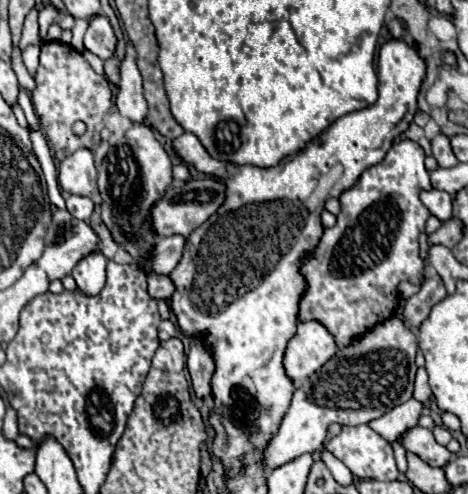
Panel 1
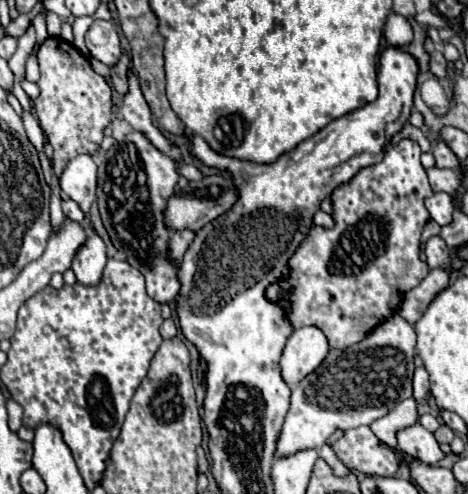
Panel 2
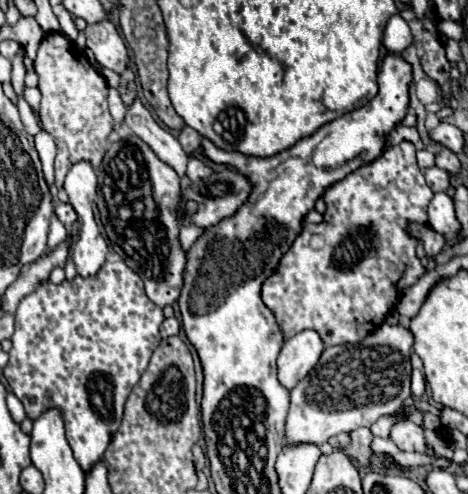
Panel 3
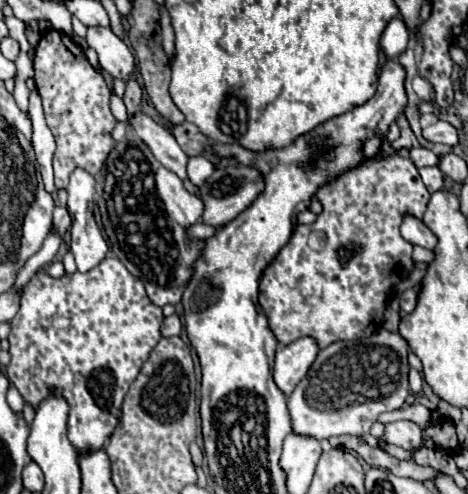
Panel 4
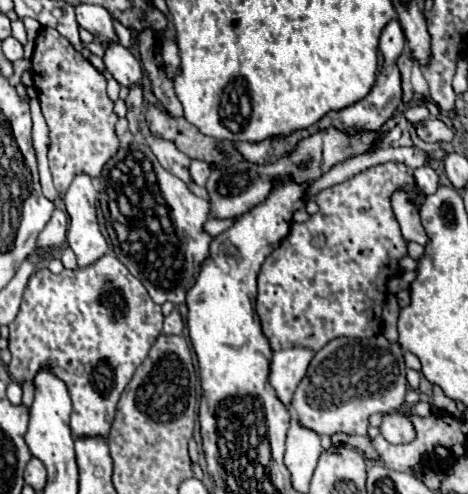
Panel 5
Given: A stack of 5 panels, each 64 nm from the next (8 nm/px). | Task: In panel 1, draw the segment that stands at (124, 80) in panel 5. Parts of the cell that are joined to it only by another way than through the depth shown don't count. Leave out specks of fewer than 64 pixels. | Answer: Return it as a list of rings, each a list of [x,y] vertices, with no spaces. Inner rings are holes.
[[[96,14],[90,18],[90,24],[88,24],[88,30],[84,36],[84,46],[86,46],[86,50],[94,52],[102,60],[112,56],[112,52],[116,48],[116,38],[114,38],[112,26],[106,16]]]

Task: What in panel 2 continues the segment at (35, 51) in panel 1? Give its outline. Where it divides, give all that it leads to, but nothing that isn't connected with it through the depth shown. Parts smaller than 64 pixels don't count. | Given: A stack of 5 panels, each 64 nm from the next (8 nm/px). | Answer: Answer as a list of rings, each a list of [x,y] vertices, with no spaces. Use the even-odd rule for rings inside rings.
[[[32,52],[32,54],[28,56],[28,60],[26,60],[26,78],[28,78],[30,82],[38,82],[38,78],[40,78],[40,72],[38,72],[38,58],[36,58],[34,52]]]

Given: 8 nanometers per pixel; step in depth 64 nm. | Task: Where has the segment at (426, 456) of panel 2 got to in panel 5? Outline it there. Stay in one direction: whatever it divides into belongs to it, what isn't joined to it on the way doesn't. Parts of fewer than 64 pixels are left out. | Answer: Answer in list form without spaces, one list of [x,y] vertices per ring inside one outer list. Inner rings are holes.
[[[394,412],[390,416],[384,416],[384,420],[380,424],[380,434],[390,444],[408,444],[416,438],[414,424],[408,420],[408,416],[398,414],[398,412]]]

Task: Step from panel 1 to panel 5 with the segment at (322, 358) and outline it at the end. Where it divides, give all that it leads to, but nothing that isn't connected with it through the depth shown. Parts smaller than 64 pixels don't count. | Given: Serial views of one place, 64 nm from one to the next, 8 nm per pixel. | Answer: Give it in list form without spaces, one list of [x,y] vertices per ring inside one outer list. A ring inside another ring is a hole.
[[[286,348],[274,352],[270,364],[270,384],[286,406],[290,406],[292,394],[304,378],[312,356],[314,350],[310,348]]]

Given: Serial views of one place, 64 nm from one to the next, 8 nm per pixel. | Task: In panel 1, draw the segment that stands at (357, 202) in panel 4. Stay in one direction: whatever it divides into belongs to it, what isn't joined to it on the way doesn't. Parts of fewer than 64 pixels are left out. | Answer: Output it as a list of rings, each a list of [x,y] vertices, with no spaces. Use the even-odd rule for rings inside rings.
[[[412,140],[394,142],[384,160],[362,172],[358,184],[340,194],[342,212],[334,228],[326,228],[316,252],[302,264],[302,274],[308,282],[308,290],[300,300],[298,320],[320,320],[334,336],[338,348],[348,346],[354,338],[364,336],[376,324],[390,318],[398,306],[398,282],[410,280],[422,282],[422,258],[420,258],[420,232],[430,216],[428,208],[420,202],[420,190],[430,188],[428,170],[424,166],[424,150]]]

